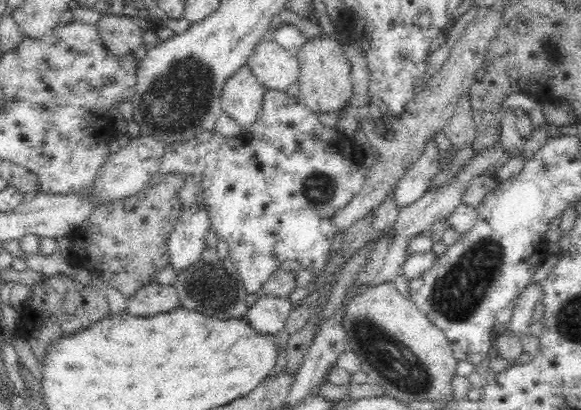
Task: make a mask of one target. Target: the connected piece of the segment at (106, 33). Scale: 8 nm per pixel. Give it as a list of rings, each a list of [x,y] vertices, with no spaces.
[[[104,16],[97,23],[105,47],[120,58],[140,48],[144,29],[139,23],[126,16]]]

